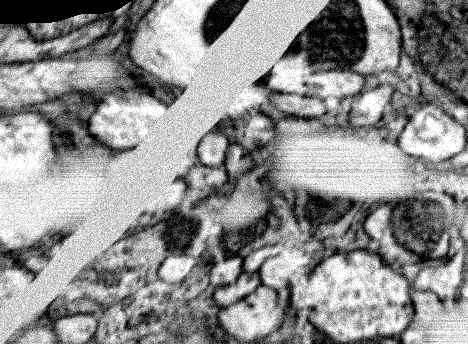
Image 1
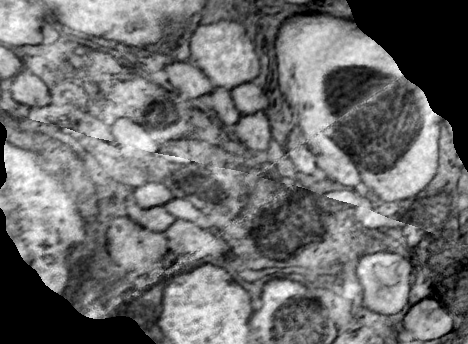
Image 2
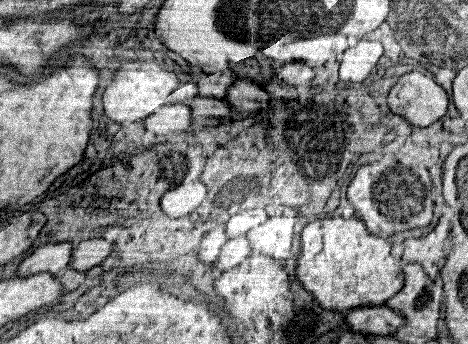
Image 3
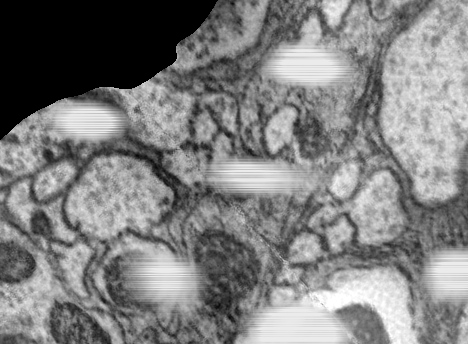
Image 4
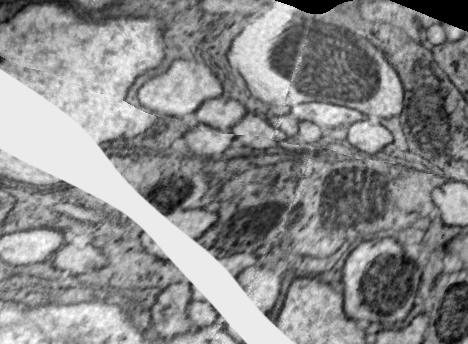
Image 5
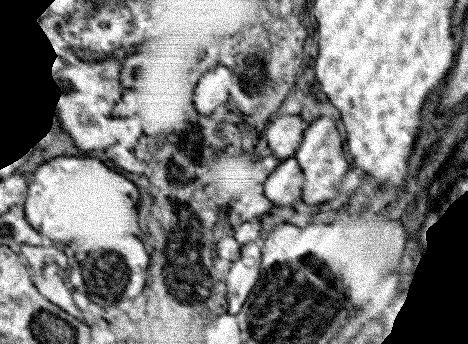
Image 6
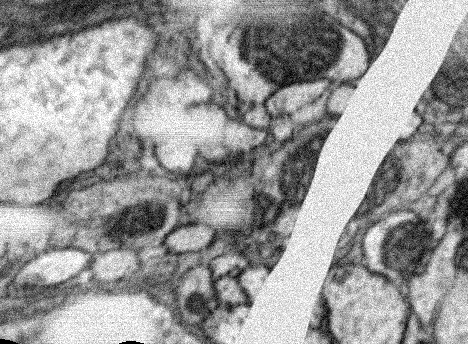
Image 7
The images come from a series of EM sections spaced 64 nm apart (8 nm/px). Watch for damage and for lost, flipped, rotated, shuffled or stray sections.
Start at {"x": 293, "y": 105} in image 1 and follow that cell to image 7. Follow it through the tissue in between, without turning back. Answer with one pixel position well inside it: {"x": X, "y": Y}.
{"x": 282, "y": 130}

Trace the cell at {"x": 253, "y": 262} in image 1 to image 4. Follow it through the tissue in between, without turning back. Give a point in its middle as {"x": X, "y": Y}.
{"x": 220, "y": 148}

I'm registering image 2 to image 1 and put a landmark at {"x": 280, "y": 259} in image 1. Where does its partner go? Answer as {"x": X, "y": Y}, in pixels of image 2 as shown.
{"x": 193, "y": 224}

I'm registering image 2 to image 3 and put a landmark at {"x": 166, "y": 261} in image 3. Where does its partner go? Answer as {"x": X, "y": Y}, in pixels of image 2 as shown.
{"x": 111, "y": 175}

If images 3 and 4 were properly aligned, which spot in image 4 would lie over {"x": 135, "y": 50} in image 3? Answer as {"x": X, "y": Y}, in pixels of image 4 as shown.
{"x": 415, "y": 233}

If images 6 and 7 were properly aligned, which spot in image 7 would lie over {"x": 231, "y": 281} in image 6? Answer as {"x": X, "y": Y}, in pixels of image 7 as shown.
{"x": 301, "y": 100}

